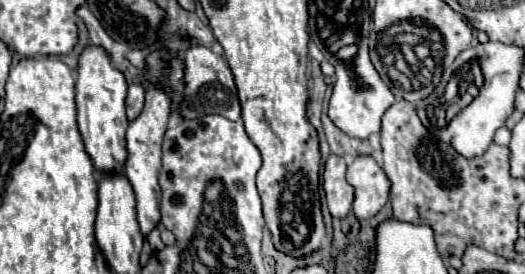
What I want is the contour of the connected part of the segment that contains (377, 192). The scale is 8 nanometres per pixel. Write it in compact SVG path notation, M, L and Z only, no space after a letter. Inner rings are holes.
M358 155L346 173L348 183L356 189L354 215L358 219L374 217L390 197L390 179L372 155Z

